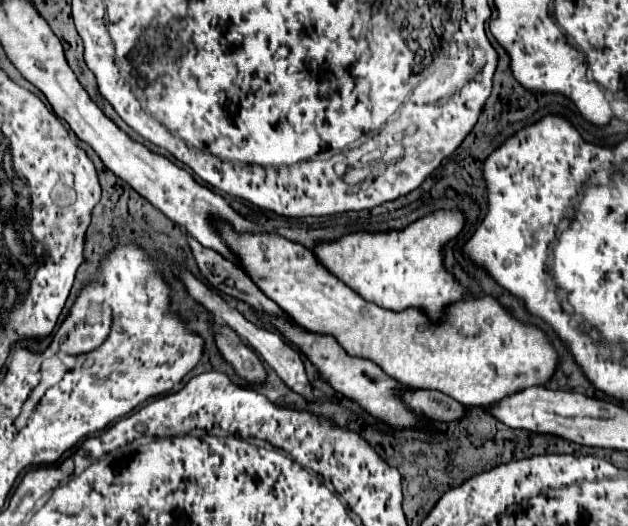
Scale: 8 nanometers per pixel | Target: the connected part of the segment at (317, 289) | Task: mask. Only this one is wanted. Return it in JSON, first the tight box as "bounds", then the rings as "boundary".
{"bounds":[214,221,558,405],"boundary":[[[214,221],[218,227],[218,235],[226,239],[228,247],[242,259],[242,269],[254,279],[254,283],[270,297],[284,313],[288,313],[294,321],[304,325],[314,333],[330,333],[336,341],[356,357],[372,359],[382,367],[384,373],[398,379],[404,385],[418,389],[436,389],[456,399],[462,405],[492,405],[502,401],[506,395],[524,391],[528,387],[542,387],[550,381],[558,367],[558,353],[550,341],[550,337],[536,325],[518,321],[500,301],[494,297],[468,299],[454,303],[446,309],[442,323],[430,323],[420,309],[406,309],[402,313],[394,313],[382,309],[374,303],[366,303],[356,291],[346,287],[340,279],[328,273],[314,257],[314,253],[298,243],[284,239],[278,233],[266,235],[246,235],[238,233],[228,223]]]}

